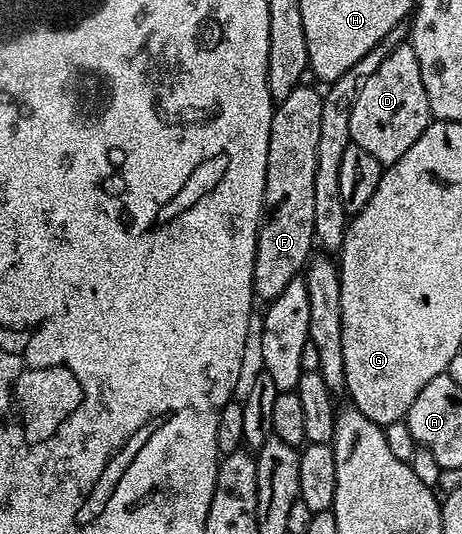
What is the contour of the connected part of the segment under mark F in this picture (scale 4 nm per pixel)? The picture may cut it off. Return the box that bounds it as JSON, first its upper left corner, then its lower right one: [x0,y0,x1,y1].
[253,84,323,302]

